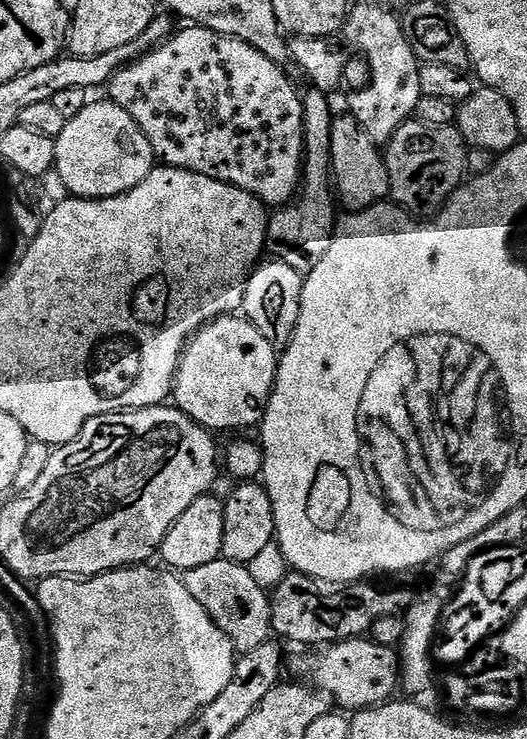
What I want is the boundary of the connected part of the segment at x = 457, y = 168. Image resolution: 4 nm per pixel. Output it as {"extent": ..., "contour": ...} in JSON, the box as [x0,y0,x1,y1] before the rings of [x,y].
{"extent":[383,118,468,217],"contour":[[[415,118],[407,120],[383,149],[384,161],[390,174],[391,199],[409,214],[419,214],[424,217],[430,215],[431,212],[439,213],[451,198],[452,193],[465,183],[468,149],[460,129],[451,124],[434,126]]]}

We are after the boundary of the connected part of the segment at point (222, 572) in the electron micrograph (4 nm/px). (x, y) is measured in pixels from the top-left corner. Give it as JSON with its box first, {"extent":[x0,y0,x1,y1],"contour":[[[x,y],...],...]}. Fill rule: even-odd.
{"extent":[182,558,273,654],"contour":[[[221,558],[209,562],[207,566],[194,566],[187,569],[183,573],[182,579],[186,590],[190,590],[190,594],[194,594],[195,600],[203,606],[206,614],[210,614],[210,618],[214,618],[216,625],[235,643],[237,653],[243,654],[254,650],[265,644],[273,635],[272,601],[269,593],[262,586],[258,586],[258,582],[254,582],[254,578],[250,578],[250,570],[247,566]]]}

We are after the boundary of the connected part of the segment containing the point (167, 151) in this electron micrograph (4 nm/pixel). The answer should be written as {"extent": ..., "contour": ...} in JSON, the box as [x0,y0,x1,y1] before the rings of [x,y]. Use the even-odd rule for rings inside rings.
{"extent":[106,26,304,206],"contour":[[[199,26],[186,27],[188,28],[181,27],[170,39],[163,40],[157,48],[150,50],[150,54],[138,58],[133,64],[127,64],[122,70],[118,70],[106,85],[107,99],[122,106],[122,110],[126,110],[126,114],[130,114],[130,118],[134,118],[134,122],[138,122],[138,126],[142,126],[142,134],[146,134],[146,138],[150,138],[150,146],[161,165],[190,170],[202,174],[206,178],[214,178],[218,182],[233,184],[254,194],[265,206],[283,206],[289,203],[300,187],[300,178],[304,170],[304,102],[301,89],[298,90],[292,85],[291,78],[284,73],[285,65],[272,62],[254,46],[248,45],[236,37],[215,33],[212,29]]]}

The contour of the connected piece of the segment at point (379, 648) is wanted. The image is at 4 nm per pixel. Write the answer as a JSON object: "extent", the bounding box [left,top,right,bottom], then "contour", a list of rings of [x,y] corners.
{"extent":[288,637,402,712],"contour":[[[356,637],[354,639],[342,640],[337,641],[334,644],[327,645],[323,650],[317,651],[320,652],[318,654],[304,654],[302,656],[296,657],[293,661],[292,659],[289,661],[288,668],[289,671],[293,672],[293,677],[300,679],[301,681],[307,682],[309,685],[312,685],[314,688],[318,689],[319,691],[327,692],[329,697],[336,703],[336,701],[341,705],[338,705],[343,711],[346,712],[357,712],[357,711],[364,711],[365,708],[372,708],[376,707],[377,704],[385,703],[386,701],[390,700],[395,695],[395,688],[399,687],[400,679],[402,676],[402,660],[399,656],[399,653],[390,647],[384,647],[381,644],[378,644],[375,640],[367,637]]]}

